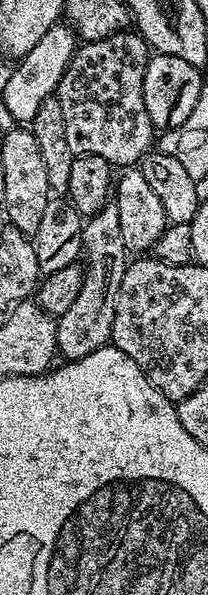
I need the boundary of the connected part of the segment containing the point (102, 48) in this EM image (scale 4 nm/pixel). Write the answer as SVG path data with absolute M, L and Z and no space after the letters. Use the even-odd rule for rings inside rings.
M133 30L111 34L101 41L85 42L78 47L55 88L66 125L67 144L73 155L101 156L112 166L127 168L136 165L142 155L152 149L155 131L146 114L142 94L143 76L150 57L146 42Z

